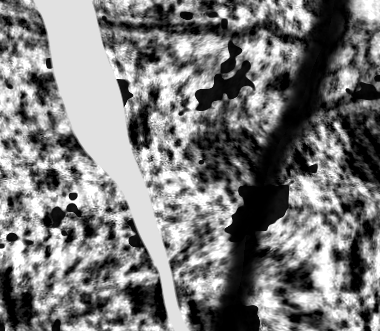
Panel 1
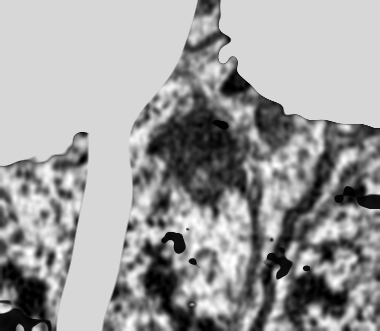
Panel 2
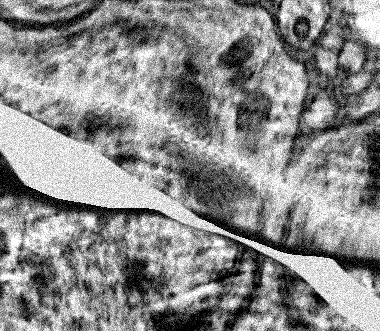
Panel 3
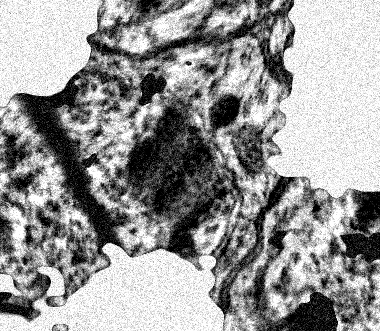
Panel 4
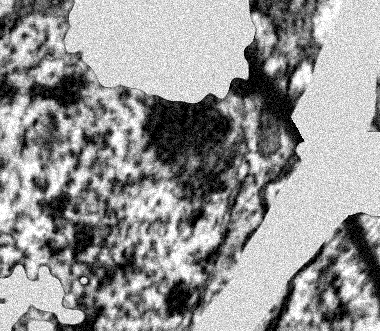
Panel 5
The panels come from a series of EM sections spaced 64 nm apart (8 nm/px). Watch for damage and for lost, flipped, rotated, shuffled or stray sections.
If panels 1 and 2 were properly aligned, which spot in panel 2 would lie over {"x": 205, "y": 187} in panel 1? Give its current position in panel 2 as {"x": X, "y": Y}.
{"x": 172, "y": 182}

